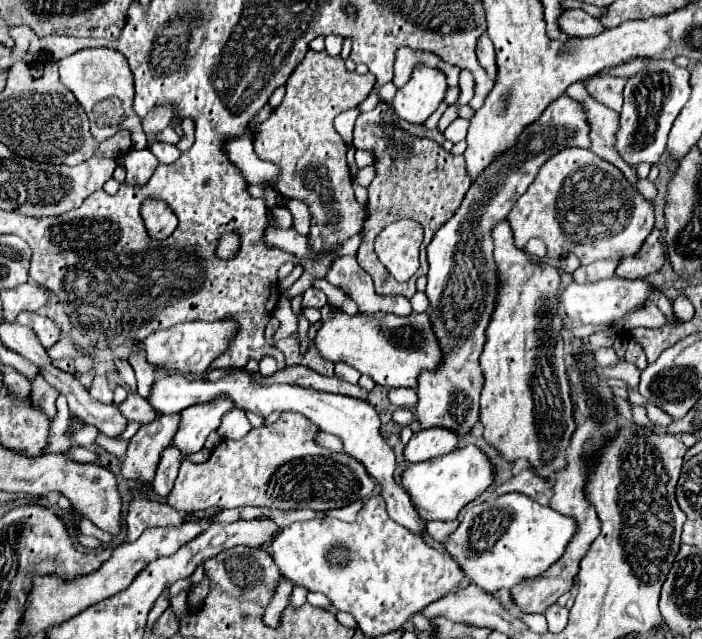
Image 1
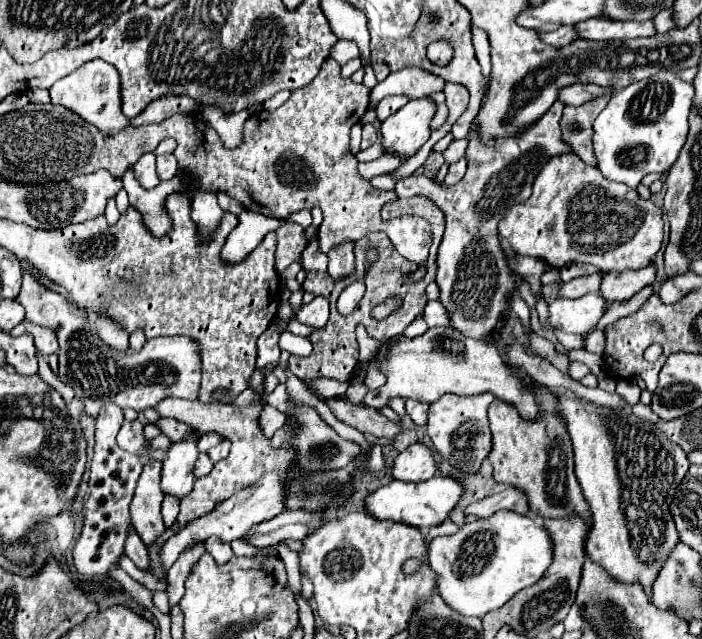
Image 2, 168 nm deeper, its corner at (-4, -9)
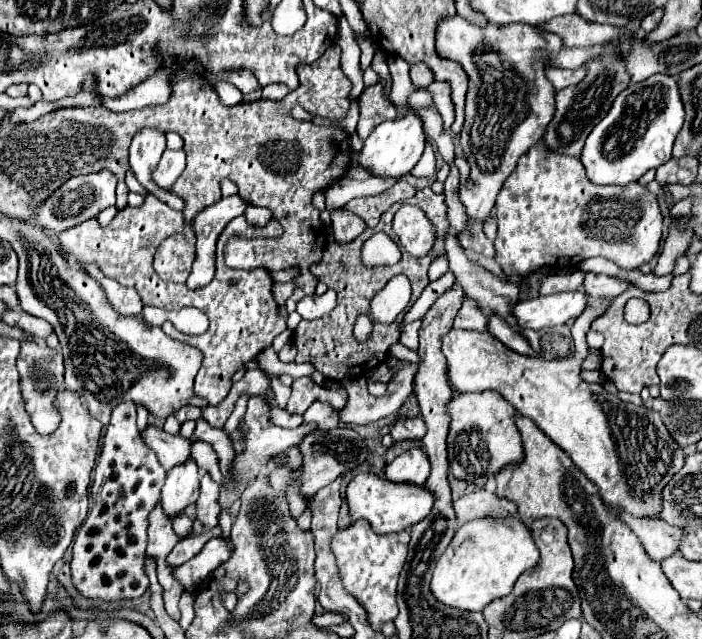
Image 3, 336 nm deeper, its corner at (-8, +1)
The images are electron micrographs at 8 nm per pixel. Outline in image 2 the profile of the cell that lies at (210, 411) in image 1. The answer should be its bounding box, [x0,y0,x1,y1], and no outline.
[161,433,199,499]

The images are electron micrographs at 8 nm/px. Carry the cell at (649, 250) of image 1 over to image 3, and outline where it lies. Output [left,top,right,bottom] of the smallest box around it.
[585,273,631,297]

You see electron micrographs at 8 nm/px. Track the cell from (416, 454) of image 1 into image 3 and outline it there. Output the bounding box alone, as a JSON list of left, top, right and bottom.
[385,447,431,485]

